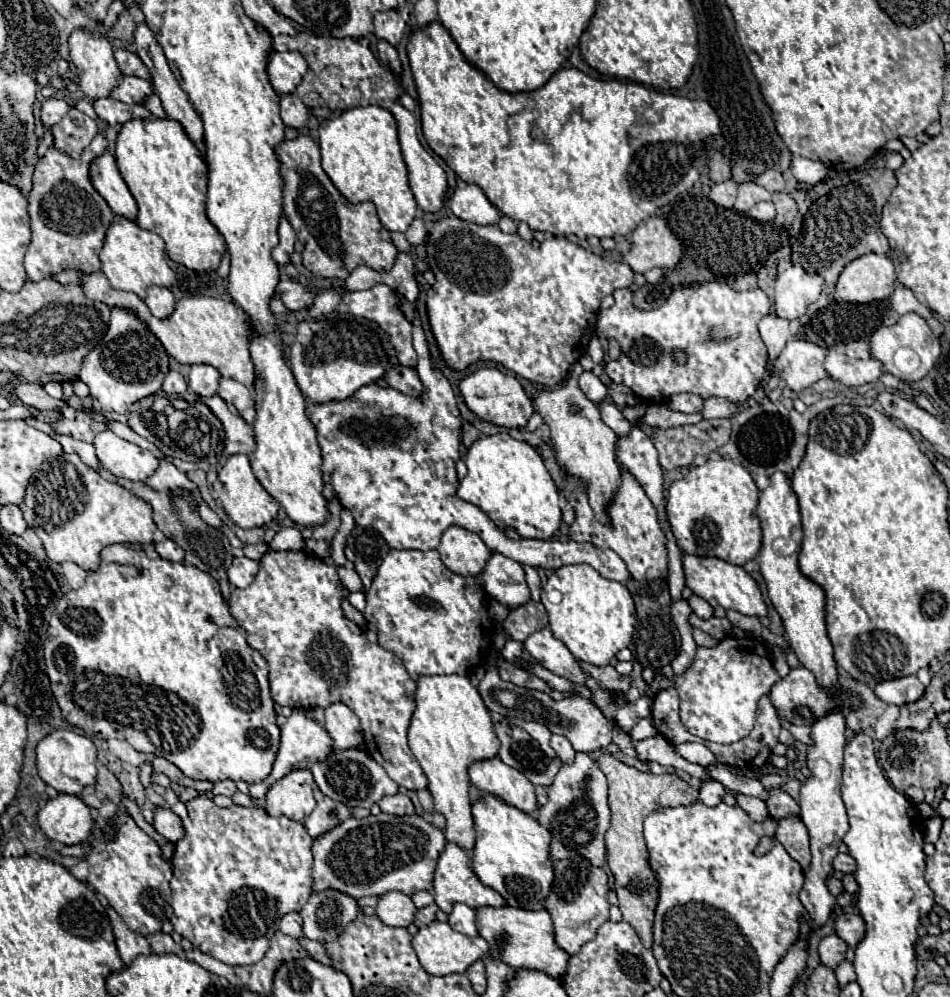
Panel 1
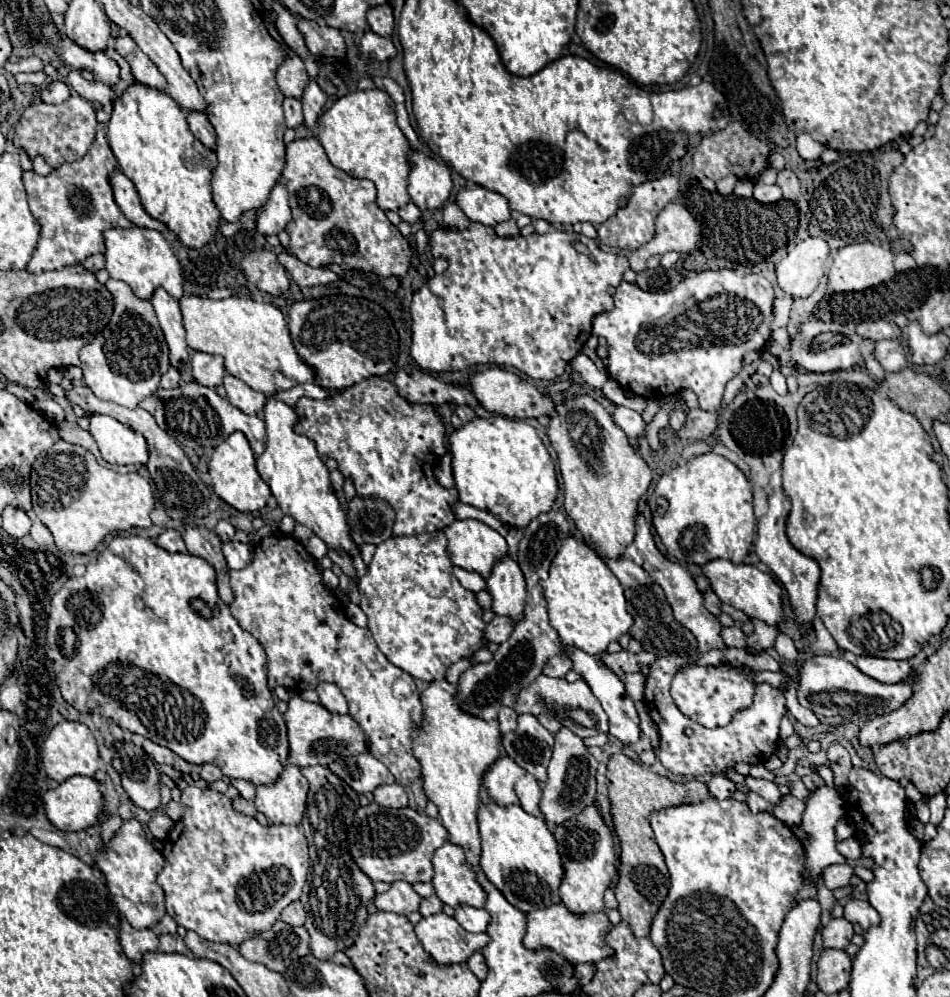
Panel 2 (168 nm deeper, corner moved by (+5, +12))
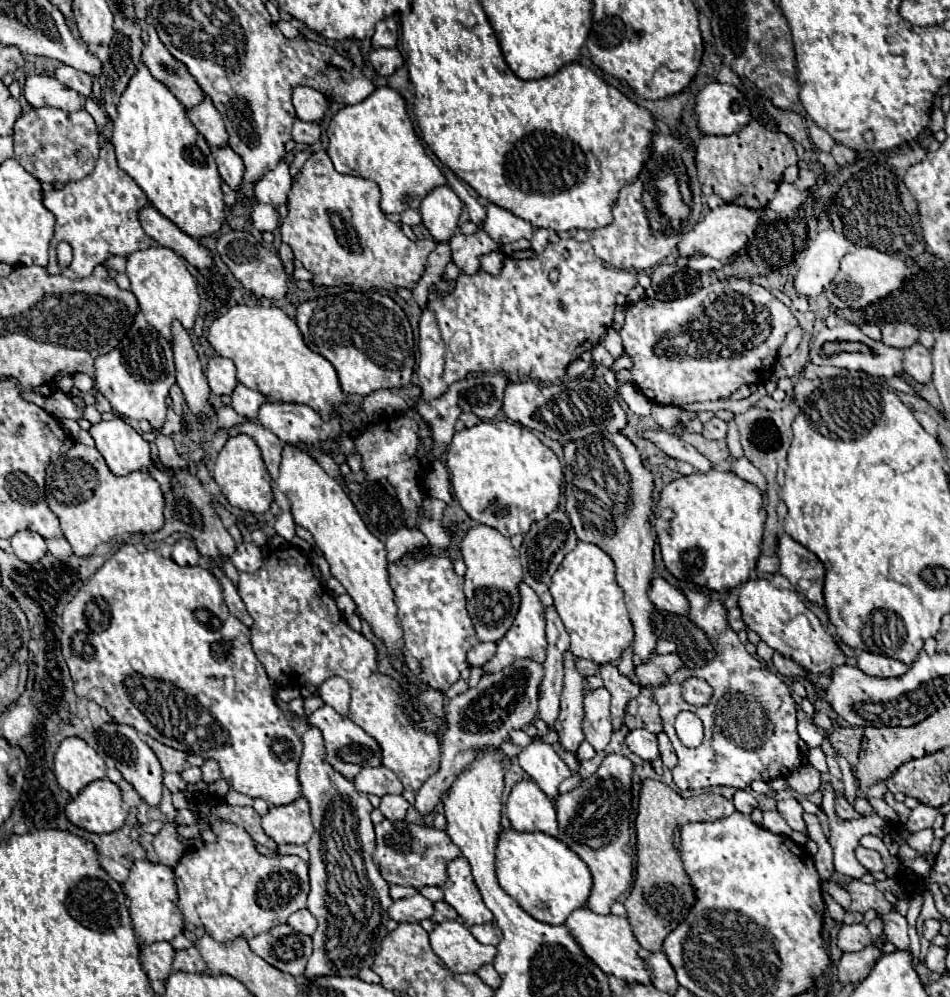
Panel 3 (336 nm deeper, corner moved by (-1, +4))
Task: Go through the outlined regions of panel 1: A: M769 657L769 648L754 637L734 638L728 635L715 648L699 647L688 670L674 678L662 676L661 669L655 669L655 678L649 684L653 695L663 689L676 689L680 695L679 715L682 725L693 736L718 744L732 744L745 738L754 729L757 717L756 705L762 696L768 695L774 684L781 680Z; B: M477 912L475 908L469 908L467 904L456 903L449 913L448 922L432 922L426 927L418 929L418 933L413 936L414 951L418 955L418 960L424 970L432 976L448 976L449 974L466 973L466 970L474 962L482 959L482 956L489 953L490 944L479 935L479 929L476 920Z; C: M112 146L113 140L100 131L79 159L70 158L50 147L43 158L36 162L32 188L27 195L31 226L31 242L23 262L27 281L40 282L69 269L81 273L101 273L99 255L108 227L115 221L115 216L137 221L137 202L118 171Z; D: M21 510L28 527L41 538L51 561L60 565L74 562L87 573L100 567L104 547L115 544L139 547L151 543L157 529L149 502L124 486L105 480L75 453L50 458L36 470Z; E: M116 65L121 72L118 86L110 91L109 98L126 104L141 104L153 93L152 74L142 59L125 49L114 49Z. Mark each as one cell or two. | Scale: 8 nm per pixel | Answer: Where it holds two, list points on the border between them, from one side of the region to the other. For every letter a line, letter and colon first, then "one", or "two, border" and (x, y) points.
A: one
B: two, border (446, 923), (461, 933), (471, 936), (479, 935)
C: two, border (110, 150), (97, 157), (89, 165), (88, 172), (91, 184), (115, 215)
D: one
E: two, border (121, 75), (138, 75), (150, 81)

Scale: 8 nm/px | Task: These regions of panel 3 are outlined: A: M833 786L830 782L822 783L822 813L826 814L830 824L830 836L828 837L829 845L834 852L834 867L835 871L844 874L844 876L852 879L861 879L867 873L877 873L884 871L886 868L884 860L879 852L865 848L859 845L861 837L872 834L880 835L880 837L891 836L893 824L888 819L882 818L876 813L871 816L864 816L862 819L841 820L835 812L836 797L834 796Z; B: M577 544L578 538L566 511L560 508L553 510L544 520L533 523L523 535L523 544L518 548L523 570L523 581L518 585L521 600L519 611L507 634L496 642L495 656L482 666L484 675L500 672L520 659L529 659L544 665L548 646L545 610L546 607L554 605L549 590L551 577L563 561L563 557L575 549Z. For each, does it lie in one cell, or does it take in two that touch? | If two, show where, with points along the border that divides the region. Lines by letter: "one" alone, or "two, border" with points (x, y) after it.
A: two, border (859, 845), (854, 850), (855, 857), (868, 872)
B: two, border (522, 582), (526, 583), (535, 592), (545, 607)

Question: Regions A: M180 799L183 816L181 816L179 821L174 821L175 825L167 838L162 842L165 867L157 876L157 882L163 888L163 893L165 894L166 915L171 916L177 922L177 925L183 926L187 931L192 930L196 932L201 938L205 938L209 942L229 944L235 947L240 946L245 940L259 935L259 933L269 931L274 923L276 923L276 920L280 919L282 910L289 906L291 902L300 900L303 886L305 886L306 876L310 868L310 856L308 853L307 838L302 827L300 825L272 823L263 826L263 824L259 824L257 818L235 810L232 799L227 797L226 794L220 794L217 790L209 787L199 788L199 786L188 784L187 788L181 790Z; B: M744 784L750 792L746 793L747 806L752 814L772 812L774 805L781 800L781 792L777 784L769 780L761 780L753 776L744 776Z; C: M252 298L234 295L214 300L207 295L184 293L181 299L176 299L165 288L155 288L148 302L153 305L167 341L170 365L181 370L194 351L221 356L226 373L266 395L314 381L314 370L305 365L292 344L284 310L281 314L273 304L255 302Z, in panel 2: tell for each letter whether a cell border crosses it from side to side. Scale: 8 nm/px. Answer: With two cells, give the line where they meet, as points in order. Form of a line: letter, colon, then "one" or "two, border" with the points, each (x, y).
A: one
B: two, border (750, 791), (759, 793), (774, 804)
C: two, border (178, 299), (186, 345), (191, 351)

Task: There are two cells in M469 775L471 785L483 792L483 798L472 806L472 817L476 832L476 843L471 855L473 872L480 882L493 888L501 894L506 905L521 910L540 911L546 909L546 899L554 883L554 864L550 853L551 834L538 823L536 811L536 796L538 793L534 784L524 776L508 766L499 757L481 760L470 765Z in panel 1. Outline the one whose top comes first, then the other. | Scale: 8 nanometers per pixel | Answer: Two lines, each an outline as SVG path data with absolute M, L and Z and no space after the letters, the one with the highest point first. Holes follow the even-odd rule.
M499 757L475 762L470 765L469 775L471 785L476 786L484 796L496 796L526 814L536 814L537 788L524 774L508 766Z
M490 794L473 803L472 817L476 843L470 853L471 864L480 882L501 894L511 908L545 910L554 883L550 832L538 823L536 815L526 814Z

